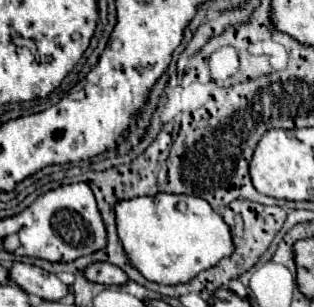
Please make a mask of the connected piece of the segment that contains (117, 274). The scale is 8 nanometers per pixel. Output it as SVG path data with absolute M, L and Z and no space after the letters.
M92 264L90 268L86 268L84 276L90 282L98 282L106 286L122 286L128 282L128 276L114 264Z

